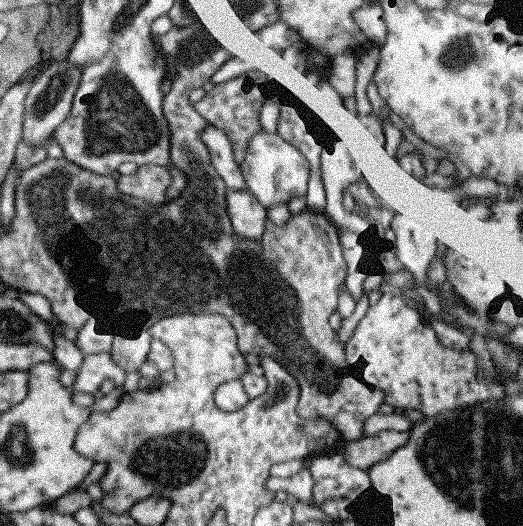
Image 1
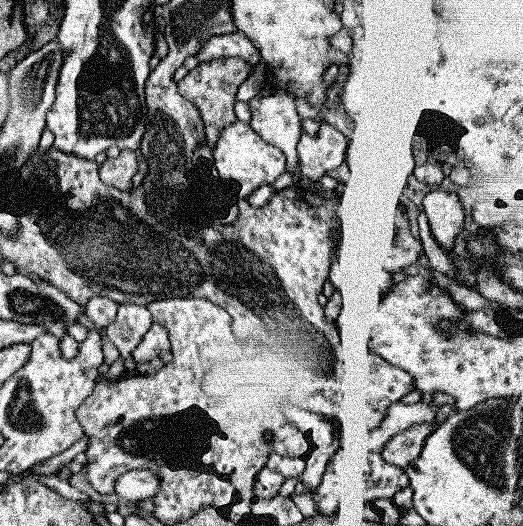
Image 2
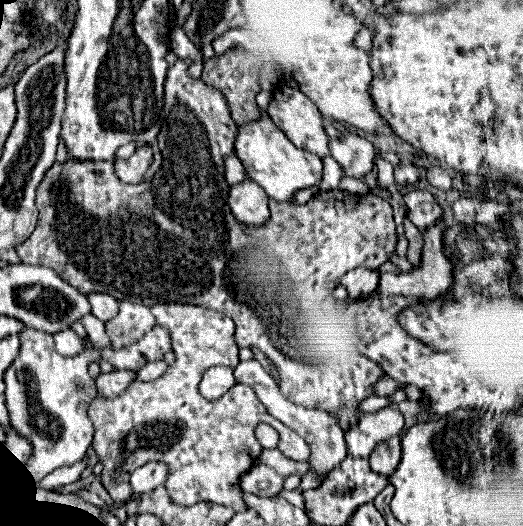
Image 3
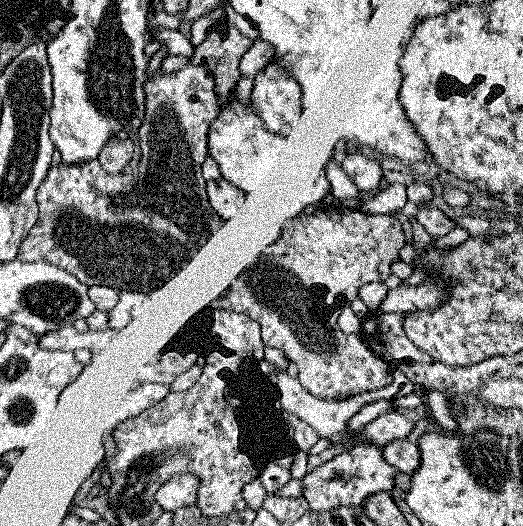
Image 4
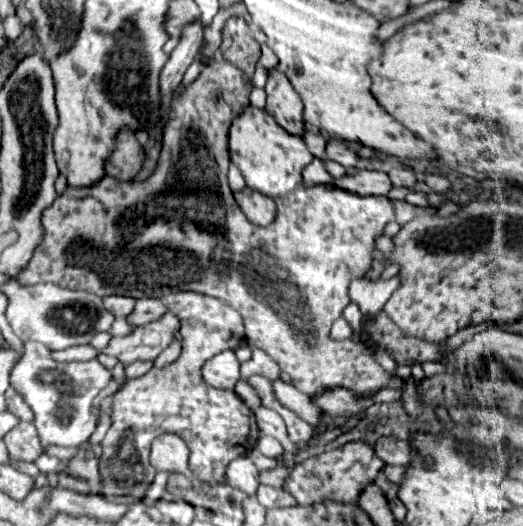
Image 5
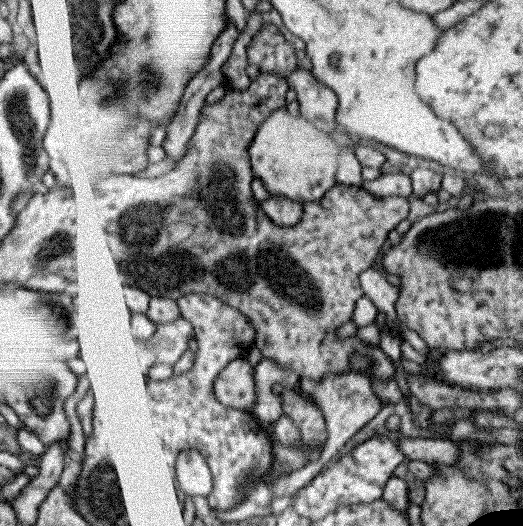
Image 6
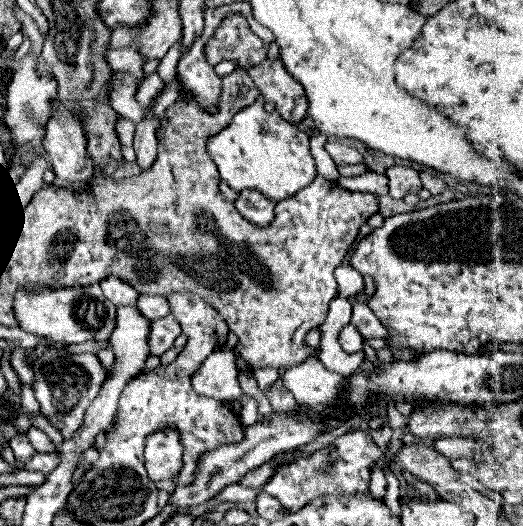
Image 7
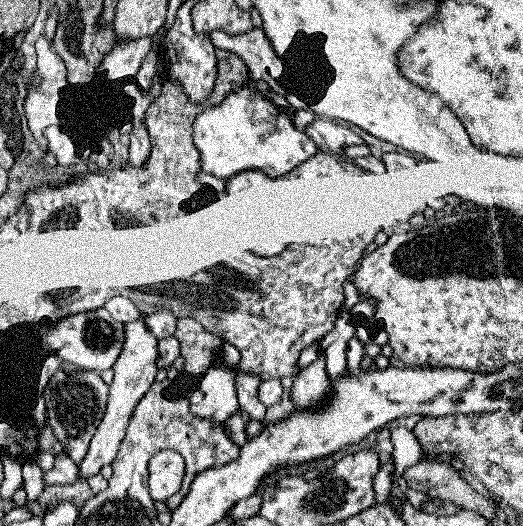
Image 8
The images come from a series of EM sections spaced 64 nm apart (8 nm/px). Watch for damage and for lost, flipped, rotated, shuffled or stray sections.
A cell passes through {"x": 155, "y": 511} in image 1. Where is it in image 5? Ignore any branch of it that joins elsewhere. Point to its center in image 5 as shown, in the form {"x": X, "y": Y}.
{"x": 170, "y": 454}

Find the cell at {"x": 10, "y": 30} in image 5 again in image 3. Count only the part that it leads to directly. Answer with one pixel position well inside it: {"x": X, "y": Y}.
{"x": 12, "y": 10}

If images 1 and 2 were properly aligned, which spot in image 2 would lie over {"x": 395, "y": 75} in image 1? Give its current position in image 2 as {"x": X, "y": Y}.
{"x": 356, "y": 90}

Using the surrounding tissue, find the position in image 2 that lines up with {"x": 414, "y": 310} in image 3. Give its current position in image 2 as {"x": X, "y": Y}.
{"x": 436, "y": 311}

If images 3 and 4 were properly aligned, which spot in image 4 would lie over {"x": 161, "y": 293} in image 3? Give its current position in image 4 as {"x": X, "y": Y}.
{"x": 155, "y": 281}

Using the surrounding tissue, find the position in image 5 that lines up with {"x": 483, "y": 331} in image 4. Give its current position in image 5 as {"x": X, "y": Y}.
{"x": 463, "y": 301}

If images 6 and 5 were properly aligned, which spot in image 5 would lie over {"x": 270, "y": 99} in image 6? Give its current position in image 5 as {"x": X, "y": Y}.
{"x": 238, "y": 86}

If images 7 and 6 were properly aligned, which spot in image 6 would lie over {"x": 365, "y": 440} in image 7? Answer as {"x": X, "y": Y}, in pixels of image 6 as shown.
{"x": 382, "y": 439}

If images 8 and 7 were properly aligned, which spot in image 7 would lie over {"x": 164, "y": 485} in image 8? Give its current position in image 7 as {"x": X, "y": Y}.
{"x": 163, "y": 459}

